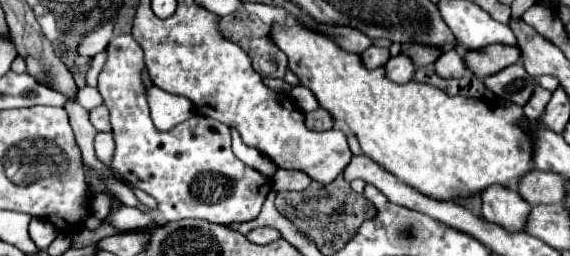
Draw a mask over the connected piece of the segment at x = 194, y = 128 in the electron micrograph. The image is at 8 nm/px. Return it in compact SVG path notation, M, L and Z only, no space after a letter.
M116 36L106 48L106 66L98 74L98 92L110 110L110 122L116 142L116 152L112 166L136 188L148 192L158 202L158 216L164 222L174 222L182 218L206 218L208 222L228 224L228 222L248 222L260 214L260 208L270 192L270 178L242 164L230 148L230 128L218 120L194 114L182 124L174 126L170 132L158 132L150 120L150 110L146 104L146 90L140 78L144 68L142 48L132 36Z

